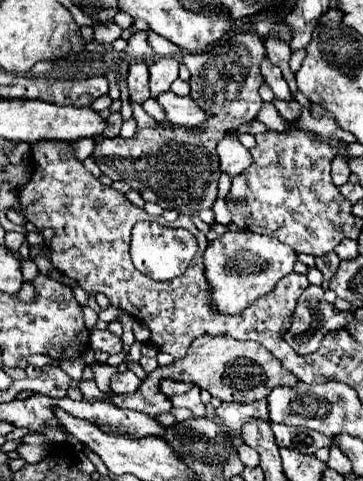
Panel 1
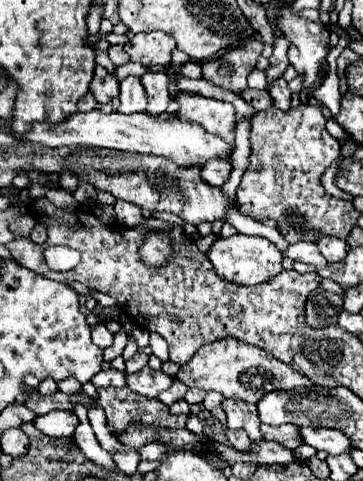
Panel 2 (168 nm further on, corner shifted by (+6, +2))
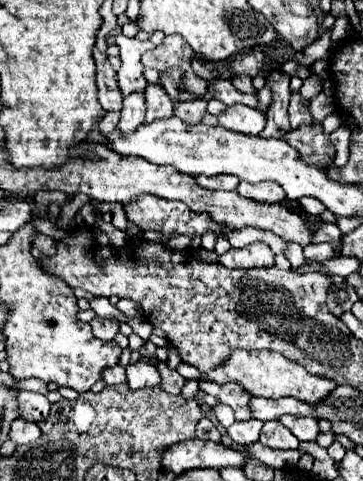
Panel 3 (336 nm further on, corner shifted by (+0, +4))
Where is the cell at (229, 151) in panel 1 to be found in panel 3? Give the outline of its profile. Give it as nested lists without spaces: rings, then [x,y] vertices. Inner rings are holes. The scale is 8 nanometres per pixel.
[[[213,175],[213,177],[197,177],[197,183],[205,189],[221,189],[221,191],[233,191],[239,185],[239,179],[231,177],[231,175]]]

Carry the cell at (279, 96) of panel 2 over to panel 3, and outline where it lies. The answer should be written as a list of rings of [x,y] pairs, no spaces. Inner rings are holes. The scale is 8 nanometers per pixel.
[[[293,93],[293,95],[291,95],[289,119],[291,119],[291,127],[315,123],[315,119],[311,117],[311,113],[309,113],[309,109],[307,109],[307,103],[305,103],[305,99],[301,97],[301,93]]]

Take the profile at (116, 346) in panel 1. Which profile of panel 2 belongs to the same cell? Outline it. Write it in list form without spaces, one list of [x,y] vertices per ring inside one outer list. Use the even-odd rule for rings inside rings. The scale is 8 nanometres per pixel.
[[[97,323],[97,325],[91,329],[91,337],[93,337],[93,341],[95,341],[101,349],[105,349],[105,347],[109,347],[109,345],[113,343],[113,335],[107,331],[107,327],[105,327],[103,323]]]

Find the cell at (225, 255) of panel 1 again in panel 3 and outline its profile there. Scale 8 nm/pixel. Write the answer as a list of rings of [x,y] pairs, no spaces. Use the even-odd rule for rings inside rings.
[[[251,243],[243,249],[229,249],[219,257],[219,263],[229,269],[253,269],[253,267],[273,267],[275,255],[267,243]]]

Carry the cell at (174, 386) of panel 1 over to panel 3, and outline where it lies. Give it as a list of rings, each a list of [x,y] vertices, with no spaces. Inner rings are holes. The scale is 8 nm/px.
[[[137,361],[135,365],[127,365],[127,385],[131,389],[143,389],[143,387],[155,387],[161,383],[159,371],[155,365],[147,365],[143,361]]]

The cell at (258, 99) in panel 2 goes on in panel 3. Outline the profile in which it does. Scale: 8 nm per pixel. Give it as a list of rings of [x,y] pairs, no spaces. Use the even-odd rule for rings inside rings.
[[[239,75],[239,77],[233,77],[231,83],[233,83],[233,87],[235,87],[237,91],[243,91],[243,93],[257,93],[257,89],[255,89],[253,83],[251,83],[251,77]]]

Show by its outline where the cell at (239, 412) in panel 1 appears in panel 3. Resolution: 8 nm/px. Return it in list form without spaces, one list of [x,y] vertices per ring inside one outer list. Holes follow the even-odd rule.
[[[219,403],[219,405],[217,405],[213,411],[215,411],[215,417],[217,417],[217,421],[219,421],[219,423],[221,423],[225,429],[227,429],[227,427],[229,427],[229,425],[235,421],[235,417],[233,417],[233,411],[231,411],[227,405],[221,405],[221,403]]]

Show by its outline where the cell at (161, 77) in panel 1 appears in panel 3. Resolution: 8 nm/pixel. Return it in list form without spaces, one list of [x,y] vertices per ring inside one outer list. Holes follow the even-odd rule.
[[[147,83],[145,103],[147,103],[147,119],[145,121],[173,117],[173,101],[169,99],[167,91],[159,83]]]

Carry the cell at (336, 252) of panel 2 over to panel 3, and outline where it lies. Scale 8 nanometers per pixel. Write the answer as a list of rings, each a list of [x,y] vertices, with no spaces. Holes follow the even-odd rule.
[[[319,243],[319,245],[307,245],[303,249],[303,255],[305,259],[311,263],[311,261],[317,261],[317,263],[323,263],[327,259],[331,259],[333,255],[337,253],[337,249],[331,245],[331,243]]]

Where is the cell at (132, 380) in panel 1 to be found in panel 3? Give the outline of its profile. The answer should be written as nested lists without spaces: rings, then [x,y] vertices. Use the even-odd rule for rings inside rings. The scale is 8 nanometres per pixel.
[[[113,365],[113,367],[107,367],[103,371],[103,381],[107,385],[119,385],[119,383],[125,383],[125,369],[121,365]]]

